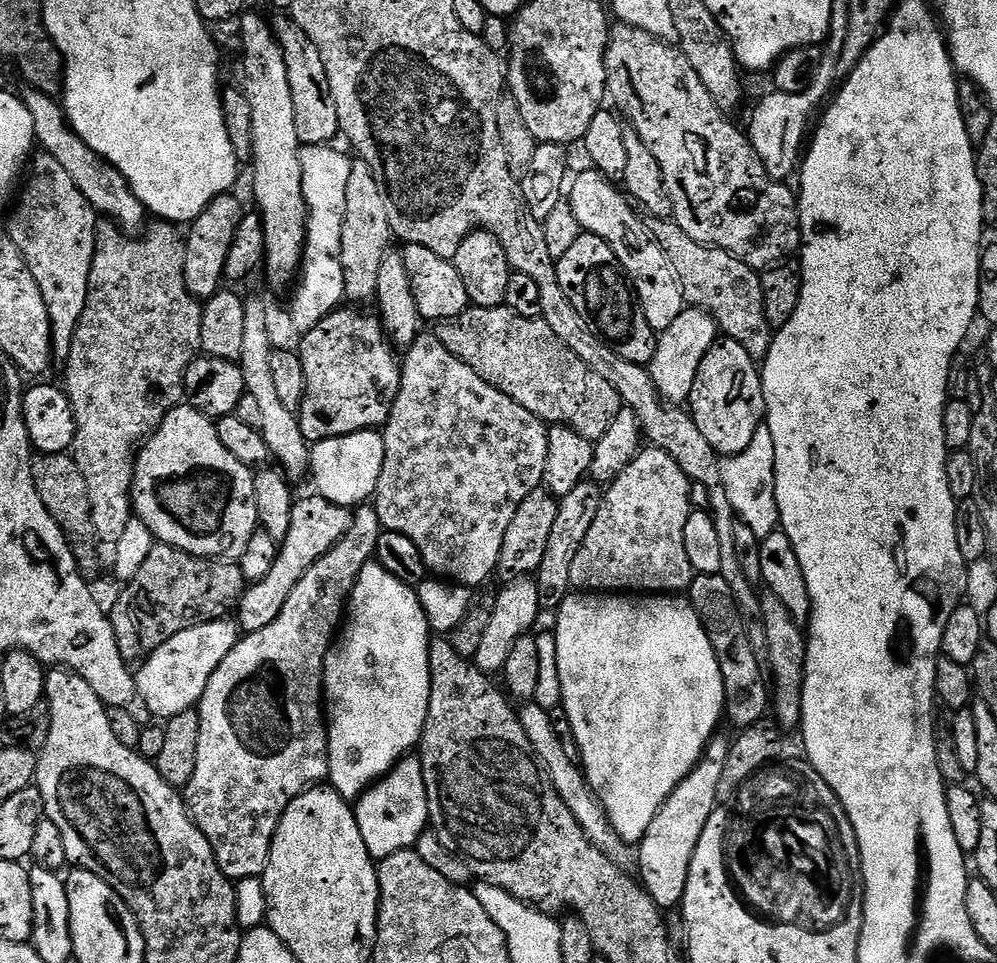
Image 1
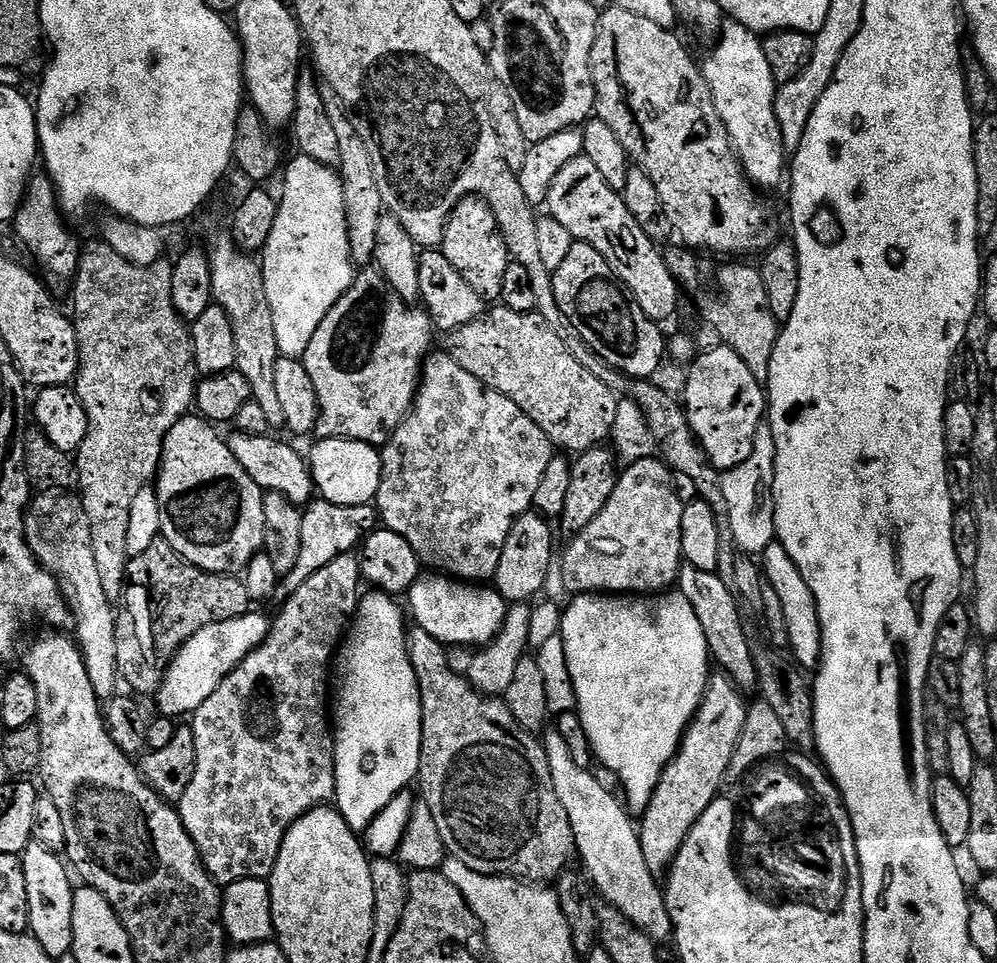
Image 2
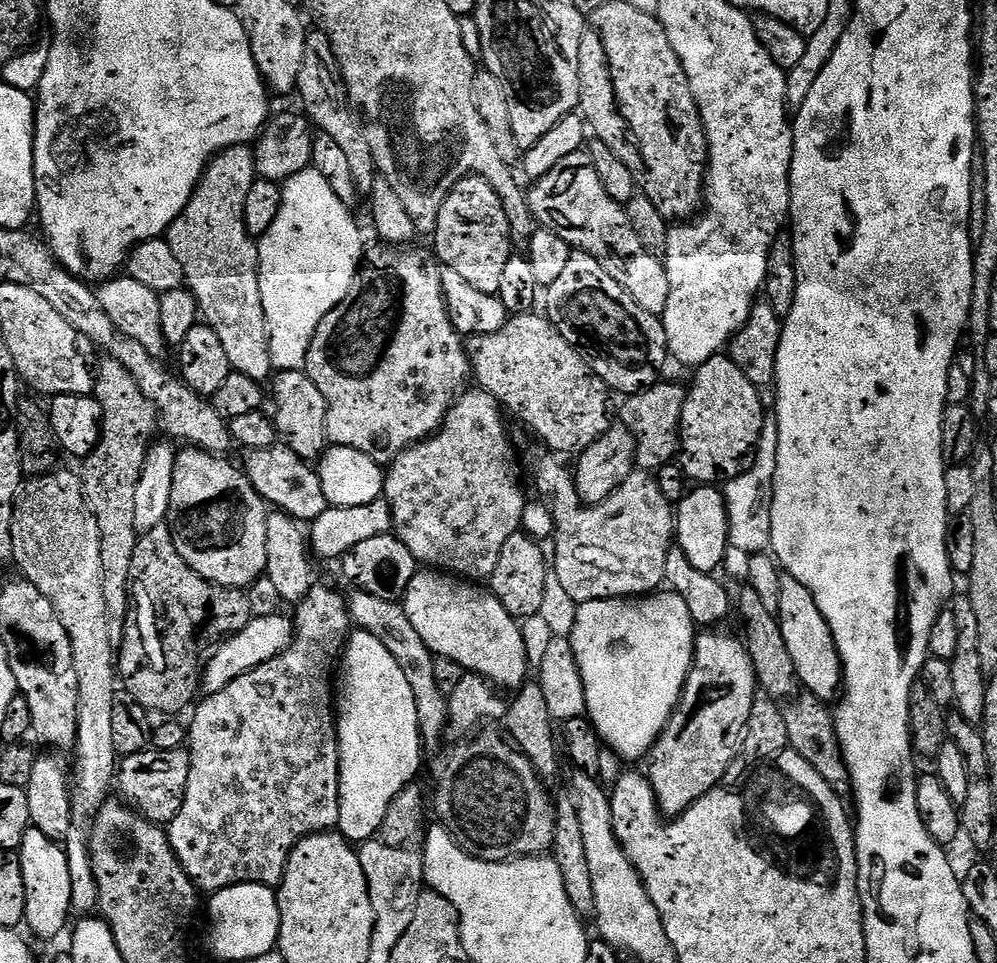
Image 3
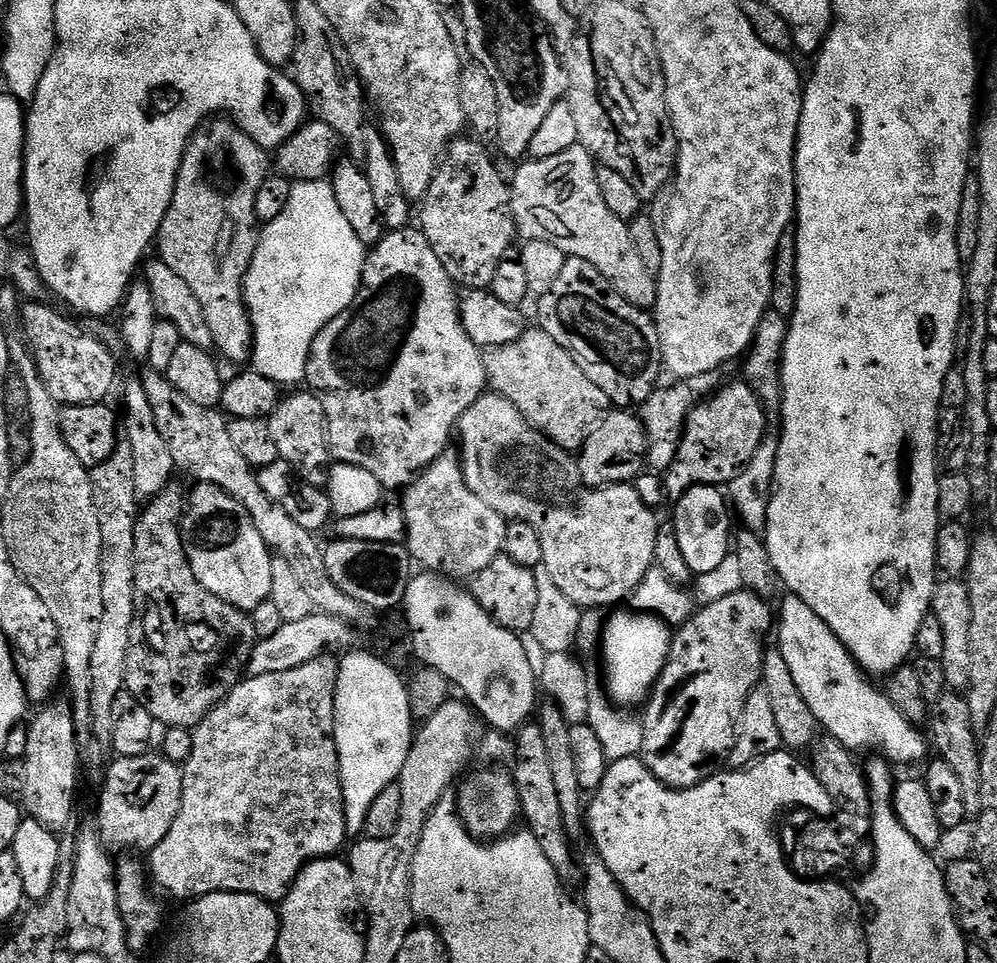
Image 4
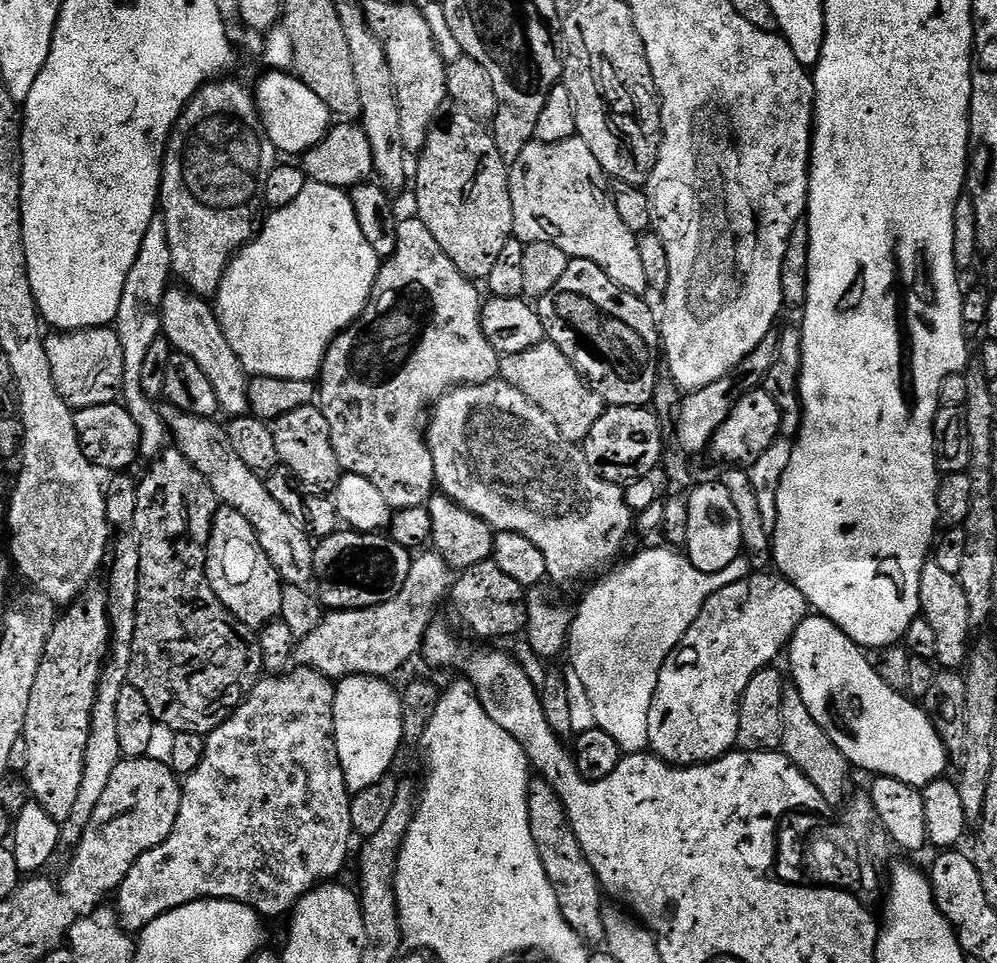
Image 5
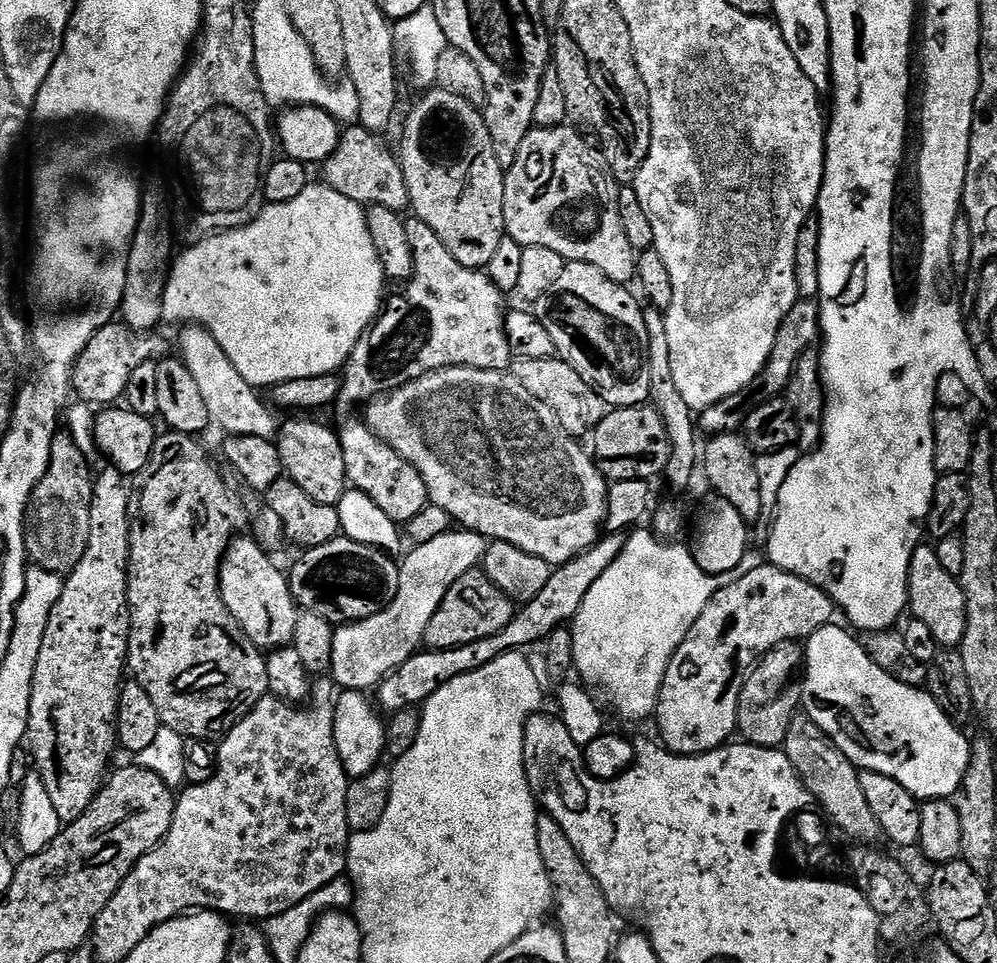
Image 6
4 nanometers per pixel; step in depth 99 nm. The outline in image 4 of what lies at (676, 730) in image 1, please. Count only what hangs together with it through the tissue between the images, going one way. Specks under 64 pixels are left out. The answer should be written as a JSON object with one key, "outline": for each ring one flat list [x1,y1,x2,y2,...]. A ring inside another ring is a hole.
{"outline":[[639,610,616,612,607,617,602,628,602,652,604,648,604,672,606,691,620,706,643,705,656,686,656,679,672,650,673,629,659,616]]}

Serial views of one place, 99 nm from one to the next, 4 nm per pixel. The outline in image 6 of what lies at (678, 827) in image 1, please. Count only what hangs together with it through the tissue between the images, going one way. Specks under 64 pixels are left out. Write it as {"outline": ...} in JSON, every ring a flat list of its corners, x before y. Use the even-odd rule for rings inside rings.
{"outline":[[771,562,743,572,732,578,737,580,729,579,725,588,717,587,713,591,710,602,706,602,706,610,698,614,698,622,690,626,682,646,678,646,668,663,666,678,656,699,654,721,660,731,659,743,678,756,700,756,729,743,738,732,736,719,744,679,755,668,756,661,779,644,807,641,822,626,833,623,835,616,832,615,837,615,836,605,821,588]]}

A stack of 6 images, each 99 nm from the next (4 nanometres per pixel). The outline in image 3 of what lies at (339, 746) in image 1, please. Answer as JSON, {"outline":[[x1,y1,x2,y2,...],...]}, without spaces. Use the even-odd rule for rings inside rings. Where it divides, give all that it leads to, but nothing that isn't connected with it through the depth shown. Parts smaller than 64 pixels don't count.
{"outline":[[353,631,349,635,348,643,344,645,342,672,343,668,344,681,341,684,339,681,338,684,338,715,336,717,336,735,340,737,340,823,338,831,345,840,359,846,373,839,379,833,382,826,382,818,386,818,386,810,390,806,390,802,394,802,396,795,417,779,416,771,420,768,420,744,422,745,422,737,414,690,410,690,410,682,406,682,406,674,402,674,402,666,398,666,398,662,394,662,394,654,390,654,390,650,382,644,378,637,370,632]]}

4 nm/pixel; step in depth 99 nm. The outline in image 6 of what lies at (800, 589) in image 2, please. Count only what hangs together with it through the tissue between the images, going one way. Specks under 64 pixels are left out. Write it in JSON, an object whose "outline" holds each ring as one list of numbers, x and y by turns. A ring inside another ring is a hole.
{"outline":[[833,622,822,626,813,636,808,637,803,645,804,649,804,675,802,677,802,708,816,725,832,740,832,744,851,764,855,764,857,769,866,772,877,772,878,774,886,774,890,778,894,778,894,782,898,782,901,786,906,786,906,790,910,790,910,794,917,800,923,802,926,800,946,800,955,797,956,792,960,788,962,778,966,774,966,766,969,762,969,756,972,753,972,745,969,737,964,737,958,725,949,718,942,706,938,706,938,702,934,702,934,698,924,688,911,688,906,686,900,680,896,679,893,673,882,670,878,666,874,666,874,662,870,662,870,658,866,654,866,650,862,647,859,639,847,627,839,628,839,623]]}

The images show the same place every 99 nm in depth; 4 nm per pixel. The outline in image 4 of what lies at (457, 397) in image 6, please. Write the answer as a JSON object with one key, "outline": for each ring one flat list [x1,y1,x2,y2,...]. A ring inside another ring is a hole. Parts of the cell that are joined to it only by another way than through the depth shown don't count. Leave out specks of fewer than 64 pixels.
{"outline":[[495,394,480,396,478,402,474,402,474,406,465,410,458,425,458,440,459,436,460,452,458,451,458,459,464,466,464,480,470,486,470,490,474,490,474,494,478,494,488,506,494,506,494,510,498,510,505,520,509,522,521,520,538,530,538,534,542,538,543,571,550,574,550,578,554,580,555,585,562,590,563,594,566,594,567,598,570,598,571,602,576,603,583,610,604,610,607,604,616,604,619,600,627,601,631,597,637,586,642,582,642,578,646,578,646,574,656,563,658,534,662,527,662,521,656,517,657,513,642,500,635,486,627,483,610,484,606,488,588,487,580,473,577,457,573,453,567,452,565,448,559,448,554,441,542,435,509,400]]}

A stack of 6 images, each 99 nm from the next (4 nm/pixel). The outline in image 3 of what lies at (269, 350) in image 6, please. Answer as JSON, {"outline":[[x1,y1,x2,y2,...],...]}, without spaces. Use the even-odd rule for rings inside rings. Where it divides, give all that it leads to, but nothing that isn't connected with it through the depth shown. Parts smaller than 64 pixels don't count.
{"outline":[[310,167,294,174,283,181,284,193,282,206,278,210,278,218,274,218,274,226,259,237,260,245,260,289,262,290,262,310,268,323,270,338,270,358,273,369,285,372,295,368,303,369,310,342,326,314,334,310,346,298,353,278,362,264,366,247,360,241,360,228,356,225,353,213,330,190,330,182,322,178,315,168]]}

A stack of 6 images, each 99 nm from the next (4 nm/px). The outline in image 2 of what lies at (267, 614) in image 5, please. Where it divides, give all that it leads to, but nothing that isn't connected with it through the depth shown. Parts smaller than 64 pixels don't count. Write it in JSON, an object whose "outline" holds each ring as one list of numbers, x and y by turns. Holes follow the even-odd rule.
{"outline":[[189,414,172,427,170,434,166,434,160,455,160,470,154,481,160,511,160,534,187,564,203,572,240,574,264,547,265,491,256,485,250,474,246,474,246,470,242,470,242,466,238,466,238,458,230,454,227,439,215,431,219,432,209,421]]}

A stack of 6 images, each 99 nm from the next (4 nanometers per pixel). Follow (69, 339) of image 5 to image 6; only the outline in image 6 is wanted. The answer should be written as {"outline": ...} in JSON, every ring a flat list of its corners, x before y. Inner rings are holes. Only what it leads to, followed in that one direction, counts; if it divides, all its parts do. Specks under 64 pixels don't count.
{"outline":[[113,322,98,330,72,367,73,393,85,404,115,405,123,397,126,382,130,382,130,374,134,374,134,370,138,370,142,362,159,362,169,355,167,342,156,335,160,334,134,332,123,322]]}

